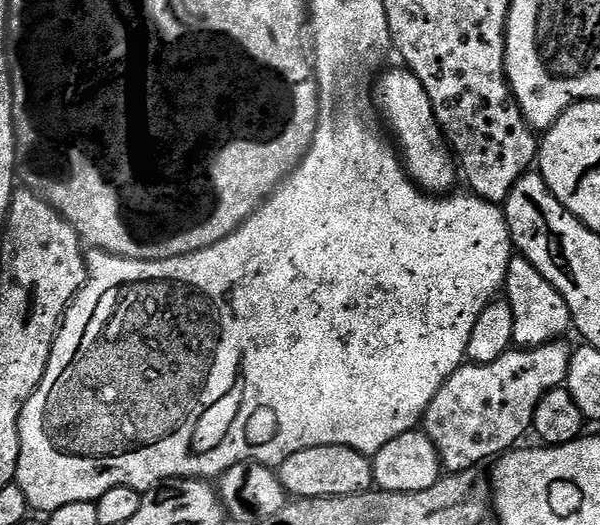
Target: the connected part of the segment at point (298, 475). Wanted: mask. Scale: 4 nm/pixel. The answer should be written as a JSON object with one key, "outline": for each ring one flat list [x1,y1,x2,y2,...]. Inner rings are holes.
{"outline":[[318,446,293,452,277,468,281,484,292,499,328,498,329,496,349,496,366,494,375,481,375,468,368,455,344,446]]}

